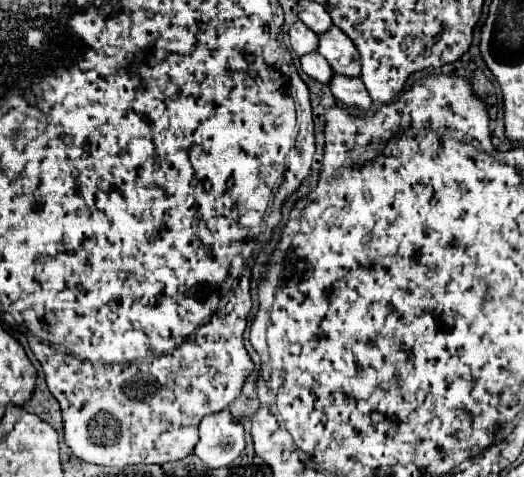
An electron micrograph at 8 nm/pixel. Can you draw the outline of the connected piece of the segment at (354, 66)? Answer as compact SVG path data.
M331 28L331 32L325 32L325 36L319 36L319 48L317 52L329 62L335 74L347 76L347 78L359 78L361 76L361 62L359 52L355 44L345 36L339 28Z

